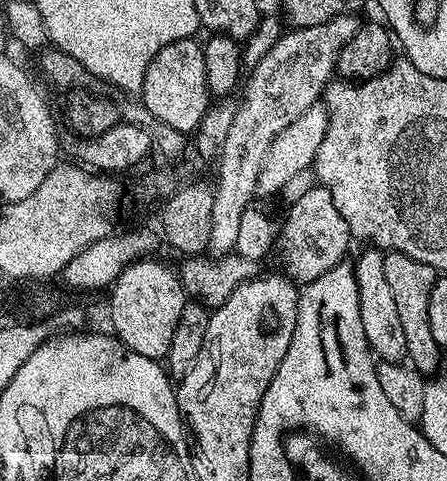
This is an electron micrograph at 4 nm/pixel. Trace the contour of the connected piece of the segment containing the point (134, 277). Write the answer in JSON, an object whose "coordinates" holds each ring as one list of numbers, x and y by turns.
{"coordinates":[[147,257,128,265,124,273,109,288,110,323,113,334,122,346,140,353,140,357,165,360,168,345,172,345,172,333,176,333,176,321,180,321,180,312,188,302,182,277,158,257]]}

